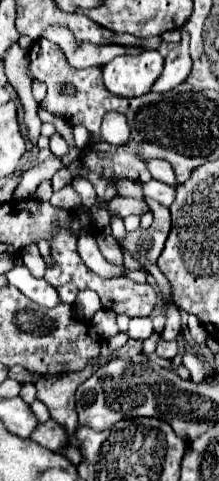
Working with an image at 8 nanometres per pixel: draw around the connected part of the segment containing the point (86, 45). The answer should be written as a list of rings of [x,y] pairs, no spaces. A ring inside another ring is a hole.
[[[65,26],[47,30],[43,34],[49,42],[55,42],[67,56],[67,62],[73,68],[89,68],[89,66],[101,66],[109,62],[113,56],[123,56],[123,54],[139,54],[141,48],[131,48],[131,46],[93,46],[91,42],[77,42],[73,38],[73,32]]]

